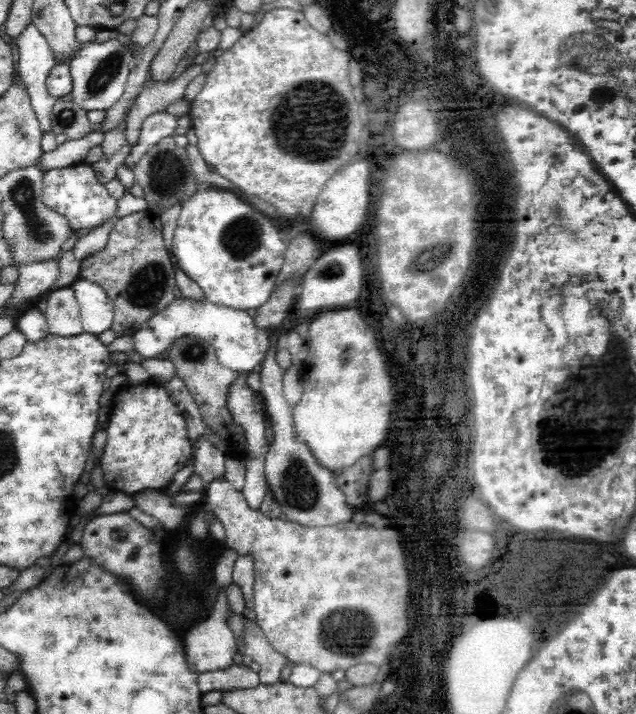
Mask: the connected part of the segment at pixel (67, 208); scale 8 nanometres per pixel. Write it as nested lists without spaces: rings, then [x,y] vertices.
[[[85,162],[66,168],[54,168],[54,170],[43,171],[43,202],[49,209],[68,219],[70,230],[80,230],[80,228],[96,228],[102,222],[110,220],[116,214],[116,199],[108,195],[106,188],[102,186],[95,177],[91,165]]]

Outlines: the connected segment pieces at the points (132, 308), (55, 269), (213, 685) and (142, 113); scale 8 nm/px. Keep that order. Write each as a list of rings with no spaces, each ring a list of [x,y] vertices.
[[[148,209],[118,219],[111,228],[104,248],[84,258],[80,265],[80,279],[99,284],[106,292],[113,306],[111,329],[119,336],[134,336],[142,325],[155,314],[162,312],[174,299],[175,272],[163,239],[163,226],[157,215]]]
[[[48,259],[32,264],[22,264],[18,269],[19,277],[16,279],[14,290],[10,298],[5,302],[5,305],[2,306],[2,315],[10,315],[14,320],[22,314],[24,302],[28,302],[32,298],[44,296],[51,291],[52,286],[56,284],[56,280],[60,276],[60,263],[55,259]]]
[[[233,665],[225,670],[204,672],[204,674],[200,674],[197,683],[202,696],[206,692],[212,692],[212,690],[226,692],[236,689],[249,689],[260,684],[259,674],[244,665]]]
[[[199,60],[172,82],[154,82],[149,70],[143,91],[135,99],[127,117],[126,142],[132,147],[136,146],[145,119],[152,114],[165,111],[172,103],[182,99],[189,83],[202,71],[202,63]]]

